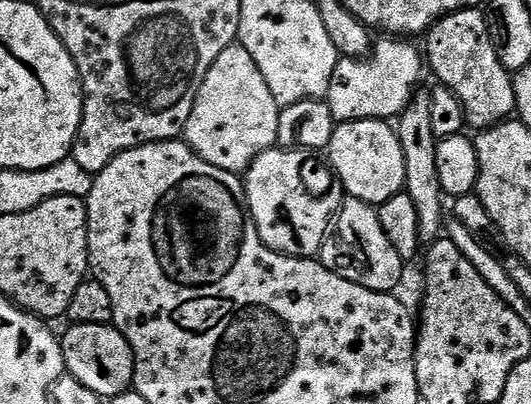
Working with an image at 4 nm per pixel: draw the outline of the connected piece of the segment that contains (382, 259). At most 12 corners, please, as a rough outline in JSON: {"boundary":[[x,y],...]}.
{"boundary":[[347,201],[324,258],[344,280],[397,291],[404,263],[377,209]]}

